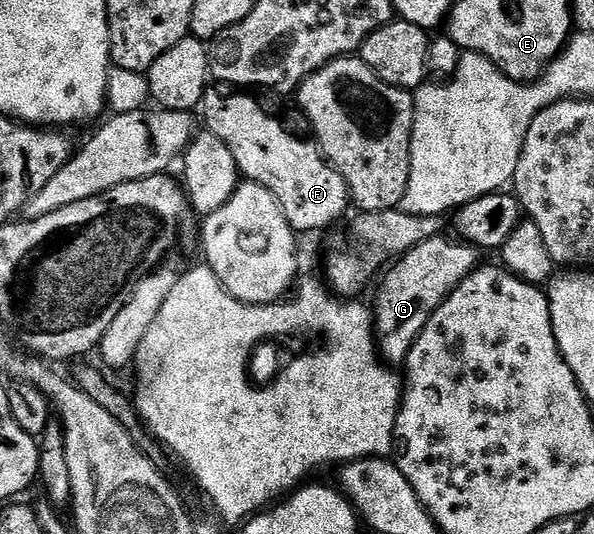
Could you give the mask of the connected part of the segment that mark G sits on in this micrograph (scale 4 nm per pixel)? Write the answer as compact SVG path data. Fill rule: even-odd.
M430 237L419 245L418 242L411 244L410 250L397 258L381 274L382 282L380 277L377 282L378 290L374 293L374 301L372 300L372 316L376 344L381 360L387 366L398 367L405 362L408 351L412 351L420 331L424 331L428 319L438 310L442 300L472 270L479 268L479 250L461 240L453 240L449 241L446 237Z

